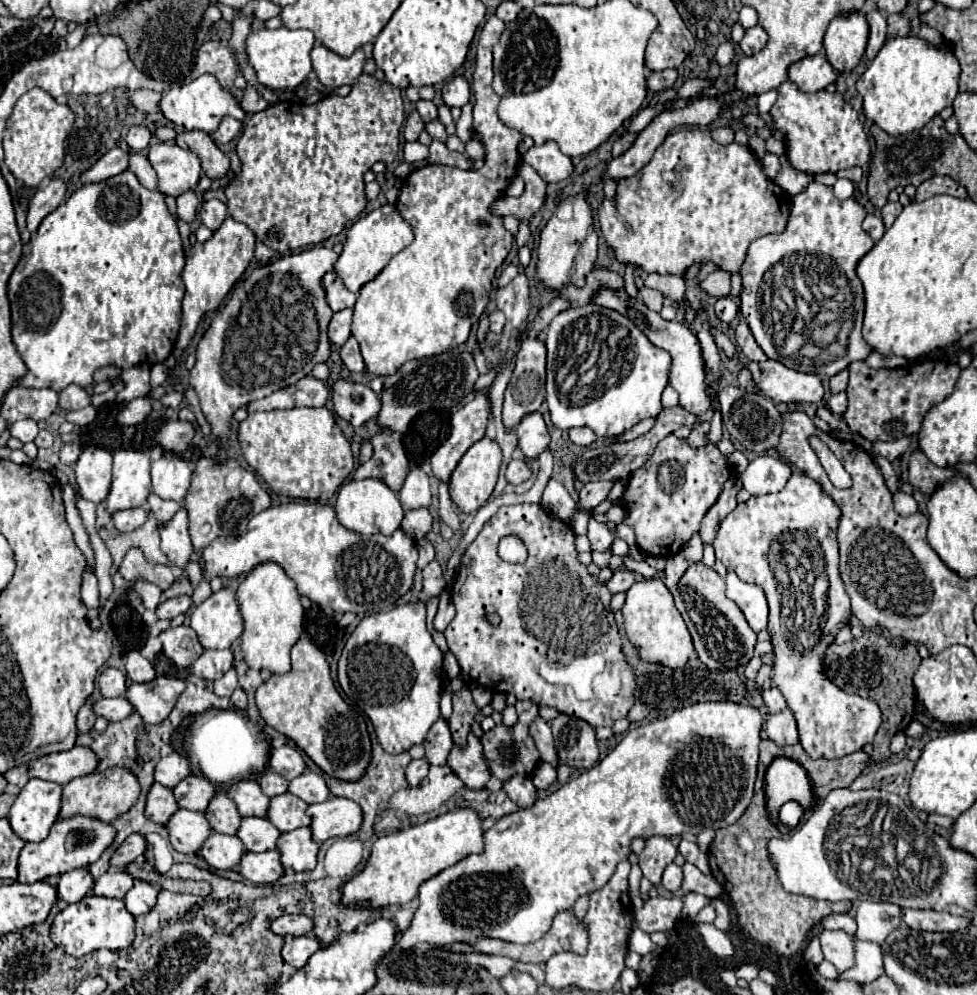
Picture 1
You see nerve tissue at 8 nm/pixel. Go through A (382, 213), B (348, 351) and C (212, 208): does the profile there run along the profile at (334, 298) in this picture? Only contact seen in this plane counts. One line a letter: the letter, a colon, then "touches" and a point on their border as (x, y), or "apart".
A: touches (343, 282)
B: apart
C: apart

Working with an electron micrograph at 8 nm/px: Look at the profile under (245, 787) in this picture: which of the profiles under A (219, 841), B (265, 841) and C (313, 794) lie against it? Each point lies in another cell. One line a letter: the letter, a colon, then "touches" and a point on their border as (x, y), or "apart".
A: apart
B: touches (254, 816)
C: apart

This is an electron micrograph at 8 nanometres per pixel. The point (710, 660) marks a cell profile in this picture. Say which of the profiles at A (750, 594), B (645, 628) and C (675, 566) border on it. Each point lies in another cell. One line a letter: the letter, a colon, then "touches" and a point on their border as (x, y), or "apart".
A: touches (738, 608)
B: touches (684, 623)
C: touches (681, 578)

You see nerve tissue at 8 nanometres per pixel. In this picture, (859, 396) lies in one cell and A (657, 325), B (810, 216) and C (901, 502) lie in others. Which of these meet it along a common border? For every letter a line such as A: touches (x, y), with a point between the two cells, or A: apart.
A: apart
B: touches (855, 360)
C: apart

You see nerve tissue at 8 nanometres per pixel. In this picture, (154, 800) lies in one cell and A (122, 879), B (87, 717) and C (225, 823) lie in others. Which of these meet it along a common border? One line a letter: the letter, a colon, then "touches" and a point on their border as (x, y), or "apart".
A: apart
B: apart
C: apart

